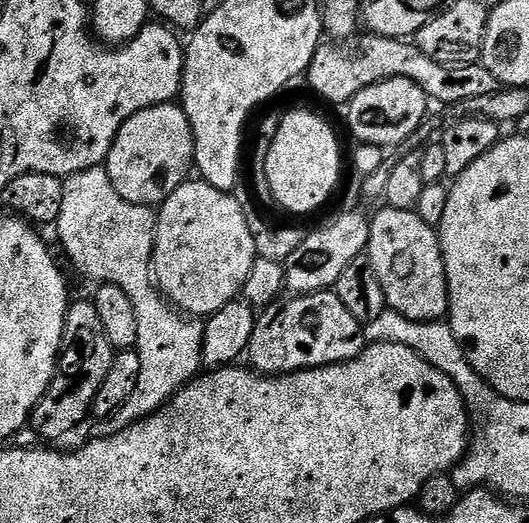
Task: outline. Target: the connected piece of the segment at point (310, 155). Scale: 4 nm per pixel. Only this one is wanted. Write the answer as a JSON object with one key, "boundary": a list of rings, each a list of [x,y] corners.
{"boundary":[[[288,112],[280,120],[268,153],[264,176],[272,196],[288,212],[316,212],[332,196],[340,180],[340,144],[336,132],[312,112]]]}

